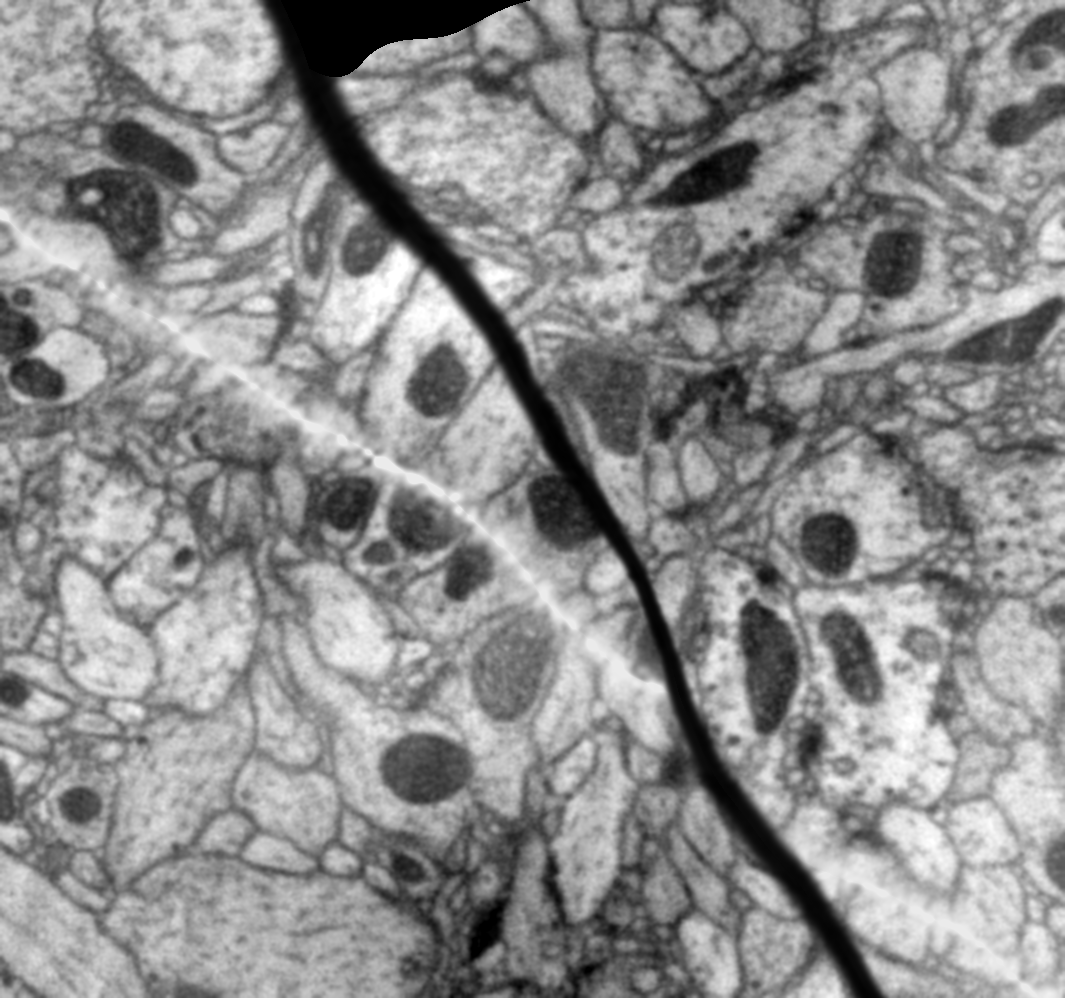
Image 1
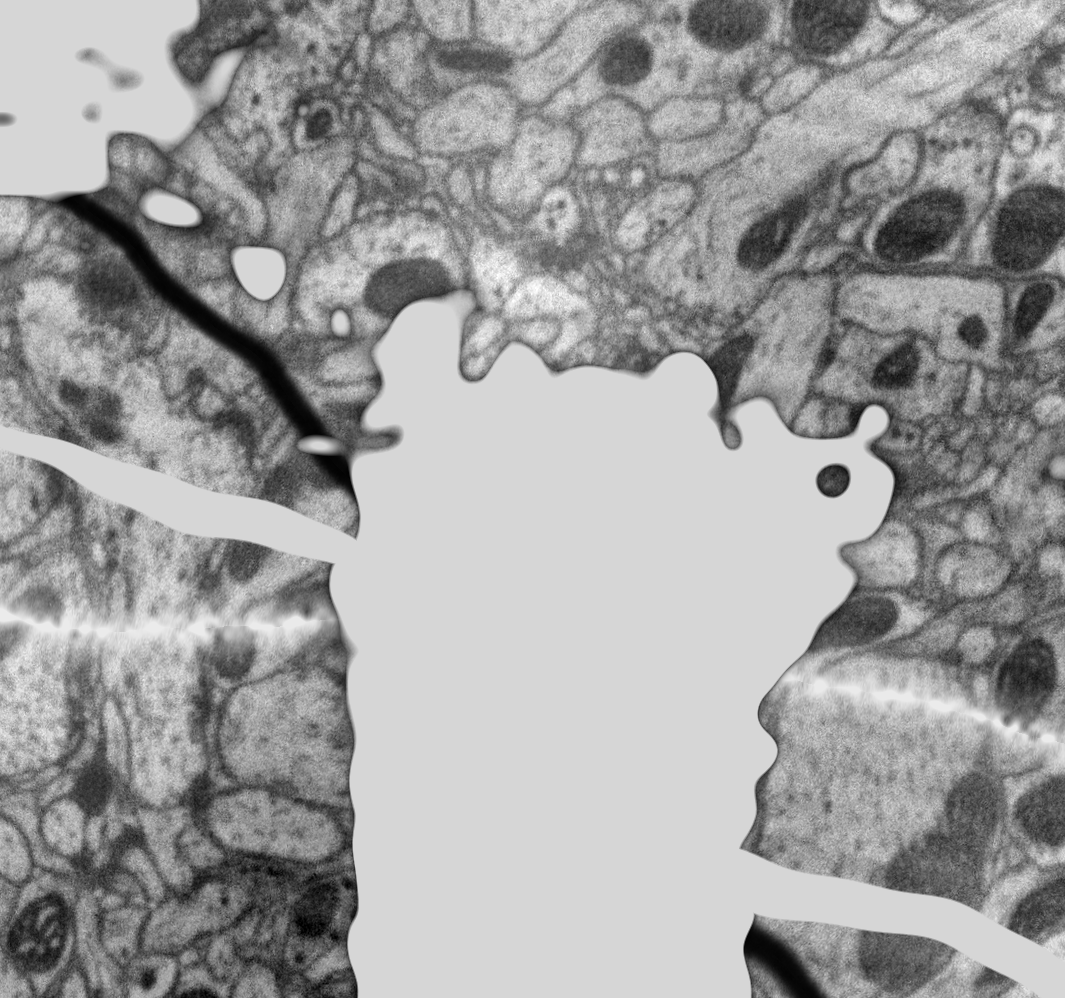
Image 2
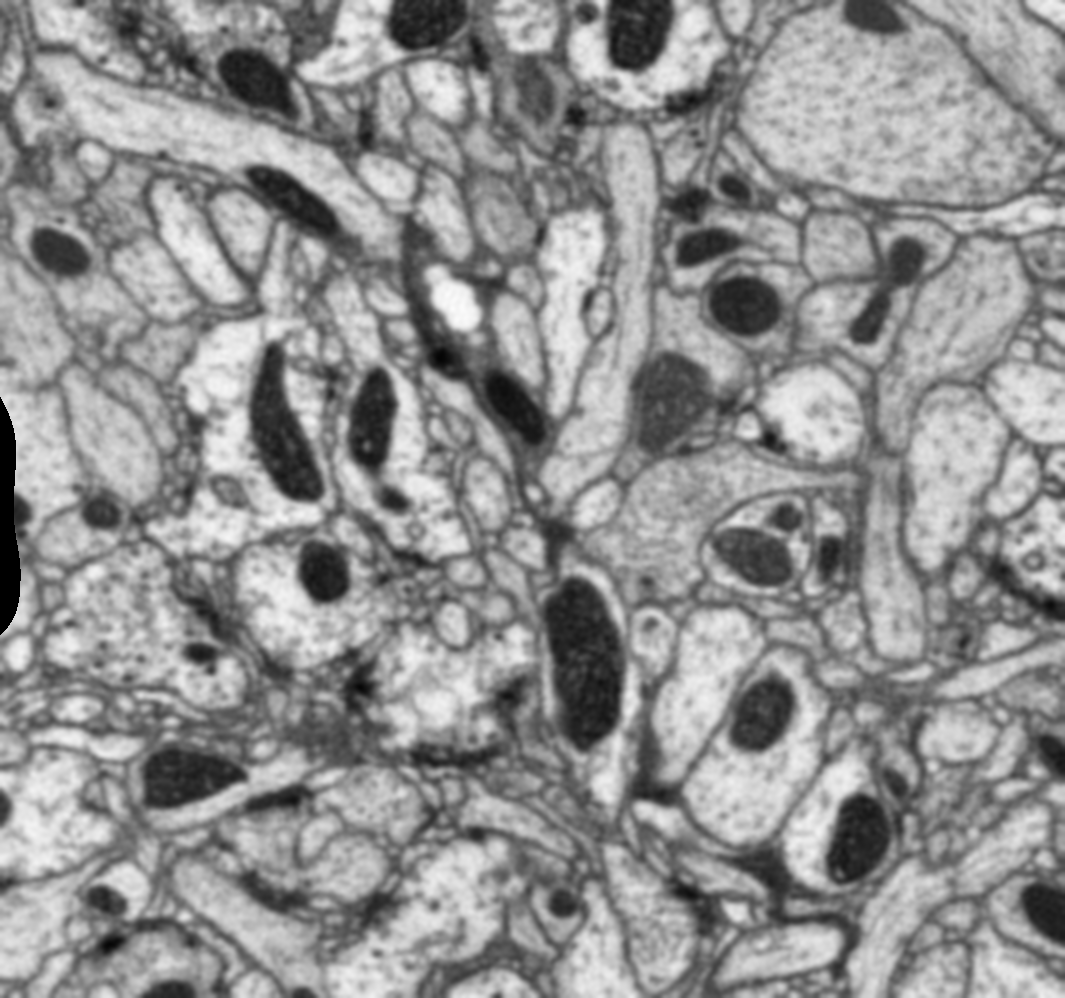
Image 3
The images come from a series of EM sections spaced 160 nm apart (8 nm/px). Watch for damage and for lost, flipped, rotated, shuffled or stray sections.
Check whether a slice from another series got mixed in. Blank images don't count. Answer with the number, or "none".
none

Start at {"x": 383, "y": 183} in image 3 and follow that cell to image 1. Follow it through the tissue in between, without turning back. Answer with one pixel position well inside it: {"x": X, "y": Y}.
{"x": 774, "y": 893}

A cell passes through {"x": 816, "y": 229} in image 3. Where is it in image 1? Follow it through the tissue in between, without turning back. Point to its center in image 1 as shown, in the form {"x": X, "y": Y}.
{"x": 303, "y": 805}

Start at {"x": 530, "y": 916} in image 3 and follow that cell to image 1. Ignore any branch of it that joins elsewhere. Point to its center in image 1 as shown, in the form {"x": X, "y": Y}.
{"x": 623, "y": 159}

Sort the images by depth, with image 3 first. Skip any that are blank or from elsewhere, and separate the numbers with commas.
3, 1, 2

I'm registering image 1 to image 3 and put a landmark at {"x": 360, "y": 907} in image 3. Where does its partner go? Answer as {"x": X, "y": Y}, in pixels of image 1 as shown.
{"x": 819, "y": 216}

